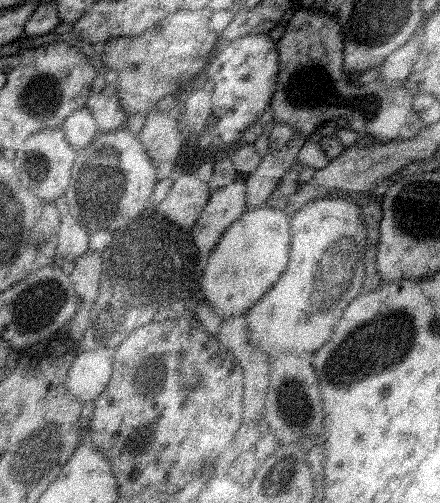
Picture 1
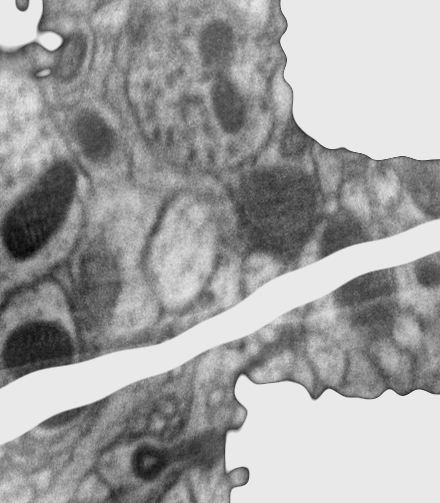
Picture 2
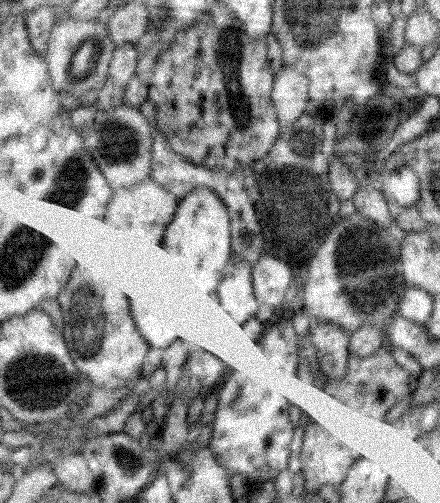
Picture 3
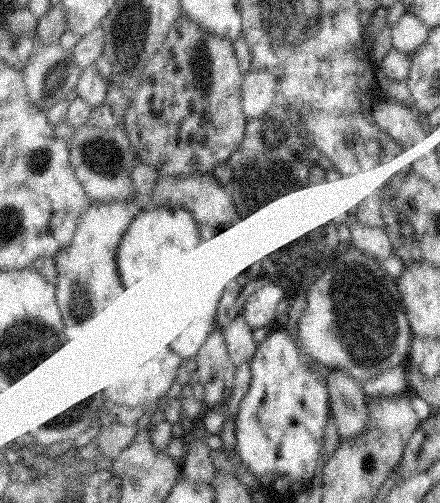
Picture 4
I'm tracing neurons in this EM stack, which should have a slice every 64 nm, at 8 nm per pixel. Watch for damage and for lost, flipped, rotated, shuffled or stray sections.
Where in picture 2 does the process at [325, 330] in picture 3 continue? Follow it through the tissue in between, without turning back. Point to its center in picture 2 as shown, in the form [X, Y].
[331, 363]

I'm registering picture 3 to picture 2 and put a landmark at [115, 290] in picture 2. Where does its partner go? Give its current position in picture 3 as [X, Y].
[104, 322]

